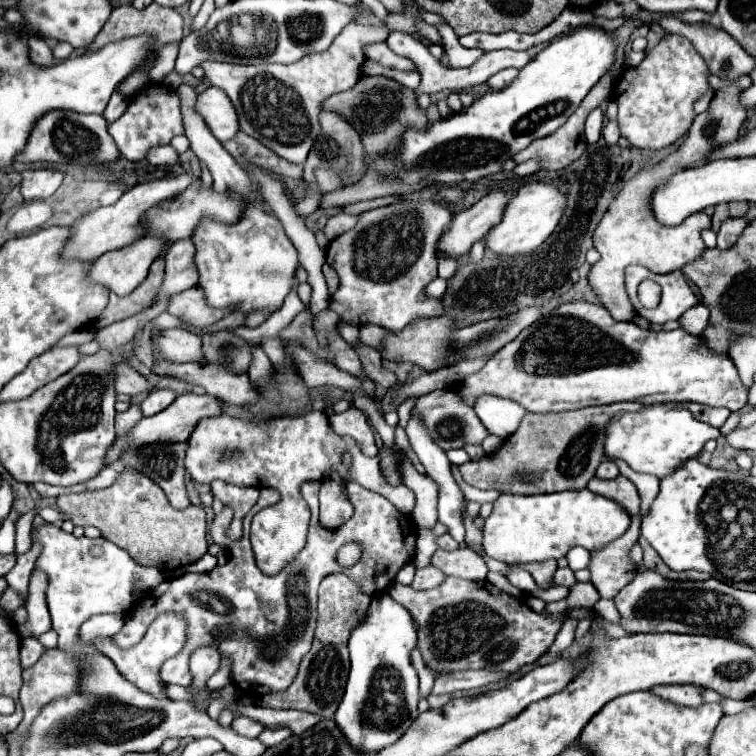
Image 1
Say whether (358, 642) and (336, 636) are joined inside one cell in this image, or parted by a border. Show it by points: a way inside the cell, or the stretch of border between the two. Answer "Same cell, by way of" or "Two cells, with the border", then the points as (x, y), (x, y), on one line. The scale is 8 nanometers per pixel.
Two cells, with the border (343, 695), (345, 694), (346, 680), (350, 671), (350, 653), (348, 650), (350, 632), (354, 624), (362, 616), (365, 616), (371, 604), (372, 596)

